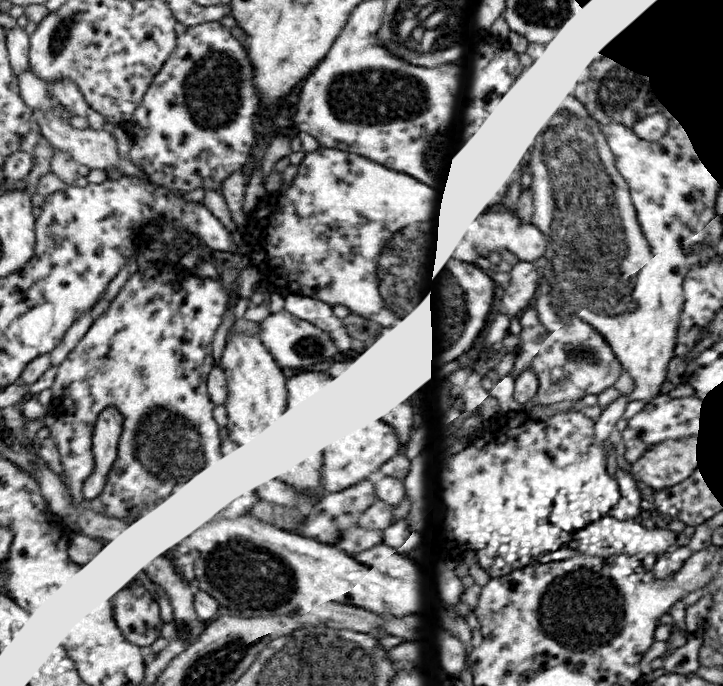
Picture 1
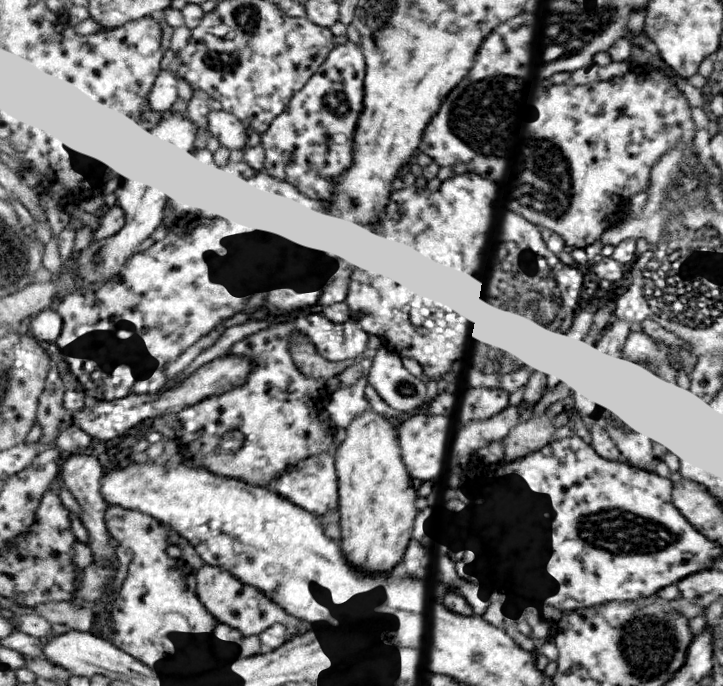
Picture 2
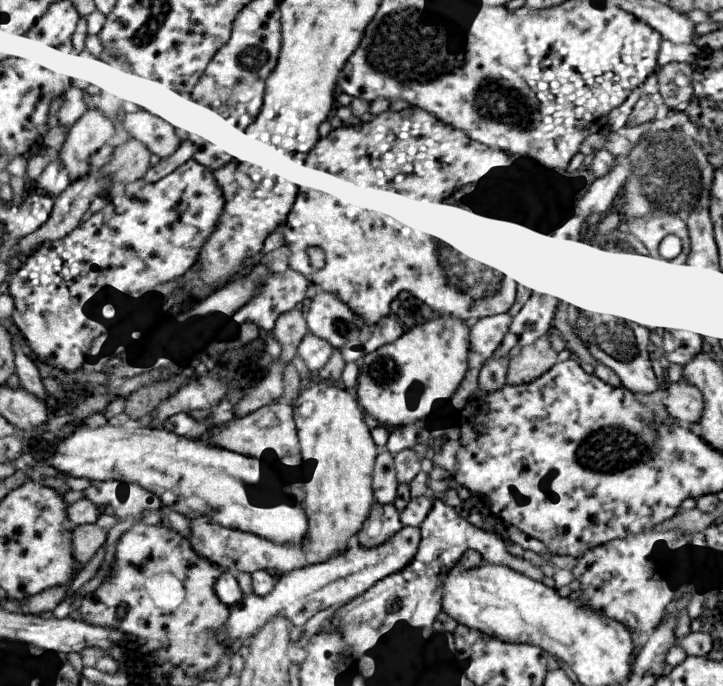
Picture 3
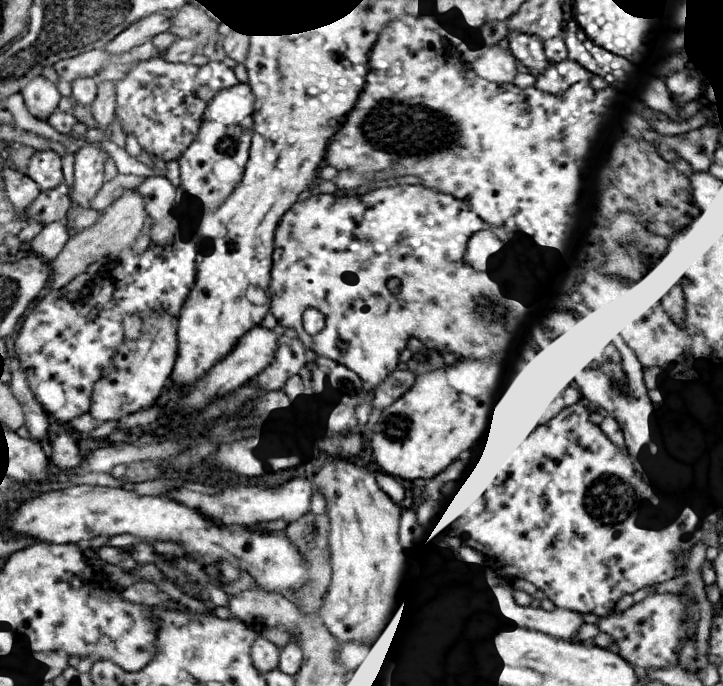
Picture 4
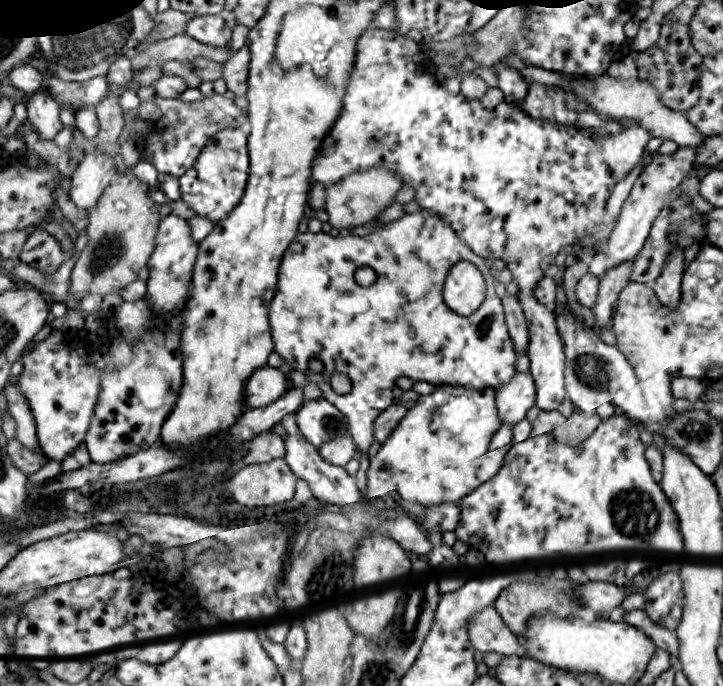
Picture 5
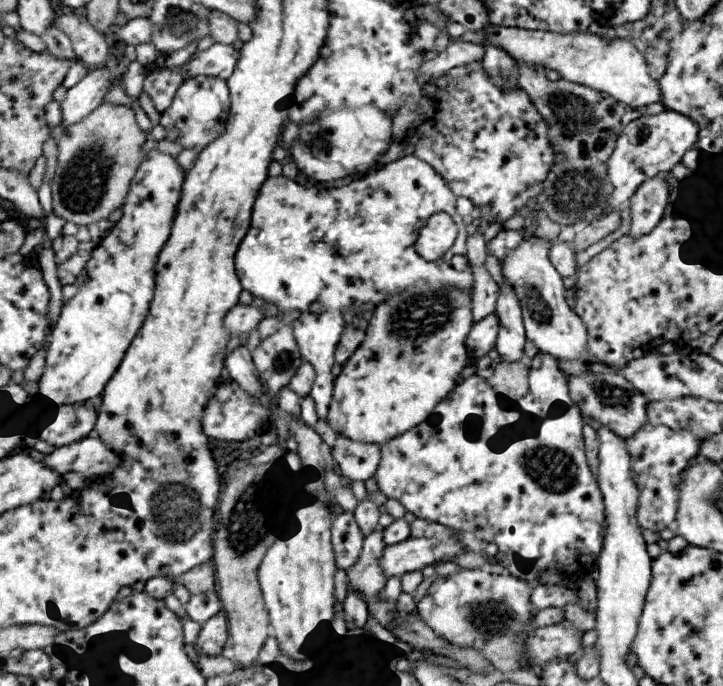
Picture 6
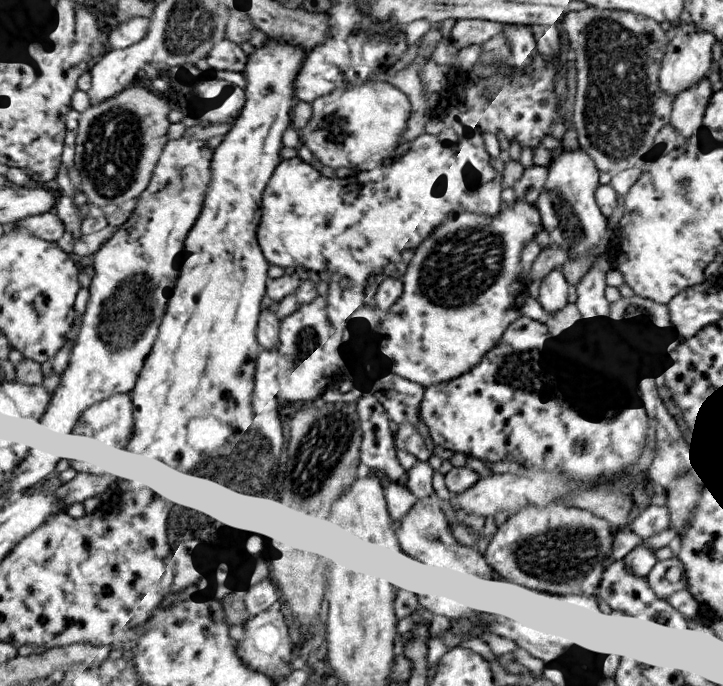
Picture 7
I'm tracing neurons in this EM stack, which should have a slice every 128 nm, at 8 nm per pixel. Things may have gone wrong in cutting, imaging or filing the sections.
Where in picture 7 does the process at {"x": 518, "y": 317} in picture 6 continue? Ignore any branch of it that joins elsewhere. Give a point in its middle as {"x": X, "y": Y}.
{"x": 553, "y": 294}

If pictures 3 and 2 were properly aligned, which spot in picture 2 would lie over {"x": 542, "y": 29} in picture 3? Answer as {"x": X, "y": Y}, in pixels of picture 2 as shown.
{"x": 586, "y": 106}

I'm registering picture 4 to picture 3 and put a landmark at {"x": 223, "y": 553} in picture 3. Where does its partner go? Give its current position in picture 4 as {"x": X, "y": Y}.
{"x": 249, "y": 622}

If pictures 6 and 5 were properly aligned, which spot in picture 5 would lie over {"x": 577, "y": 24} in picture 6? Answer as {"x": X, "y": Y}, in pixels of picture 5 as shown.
{"x": 593, "y": 58}

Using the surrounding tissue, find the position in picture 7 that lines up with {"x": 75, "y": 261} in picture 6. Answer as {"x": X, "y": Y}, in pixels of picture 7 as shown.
{"x": 103, "y": 243}

